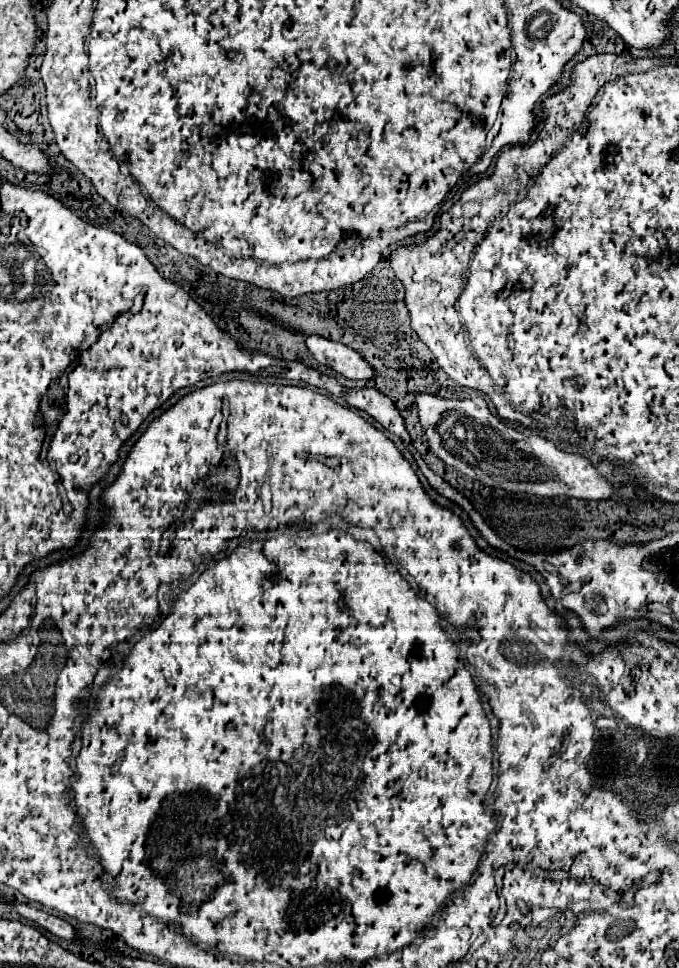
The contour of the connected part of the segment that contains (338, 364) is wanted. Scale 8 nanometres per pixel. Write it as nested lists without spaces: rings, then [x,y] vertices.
[[[308,336],[306,338],[306,346],[310,350],[310,354],[324,366],[332,368],[334,372],[352,378],[352,380],[368,380],[374,376],[370,364],[366,360],[362,360],[362,356],[358,352],[354,352],[352,348],[322,338],[322,336]]]

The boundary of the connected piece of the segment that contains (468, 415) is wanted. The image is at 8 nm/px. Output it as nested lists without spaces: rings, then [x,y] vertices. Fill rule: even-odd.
[[[416,392],[418,418],[426,432],[430,450],[472,480],[486,486],[502,488],[506,492],[528,492],[538,496],[566,496],[582,500],[608,500],[614,496],[610,482],[606,482],[588,458],[566,454],[550,440],[538,434],[524,434],[498,416],[490,414],[484,398],[440,398]]]

